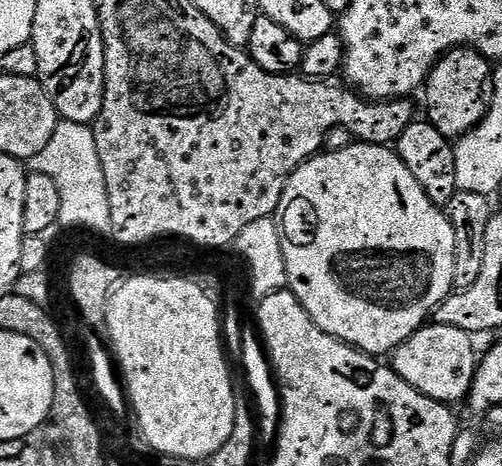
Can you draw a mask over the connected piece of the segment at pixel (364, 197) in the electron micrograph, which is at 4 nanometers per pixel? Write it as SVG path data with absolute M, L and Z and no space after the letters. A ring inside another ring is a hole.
M353 142L350 148L341 148L338 152L322 151L297 169L295 175L290 178L288 187L285 188L283 208L285 221L282 219L279 225L283 254L286 258L286 268L289 274L288 291L297 295L301 305L311 314L311 318L319 326L319 330L338 338L353 338L349 336L397 336L396 338L404 338L414 336L418 330L425 327L437 309L450 299L455 288L453 283L457 280L457 232L453 229L454 221L452 219L449 221L441 213L444 211L425 192L423 186L415 178L415 174L411 174L411 170L407 170L407 166L396 151L392 147L385 147L384 143Z

